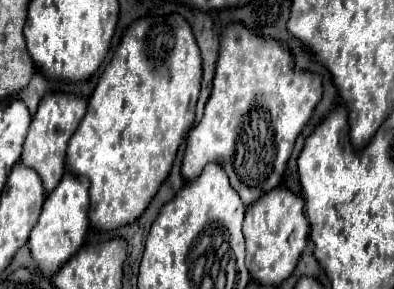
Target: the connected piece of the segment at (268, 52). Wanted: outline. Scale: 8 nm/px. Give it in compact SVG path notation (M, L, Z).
M230 24L220 40L214 86L204 116L186 140L182 176L192 182L206 164L218 162L226 168L242 202L250 206L280 184L294 142L310 122L320 98L320 76L296 70L292 54L282 42L264 40L242 24Z

